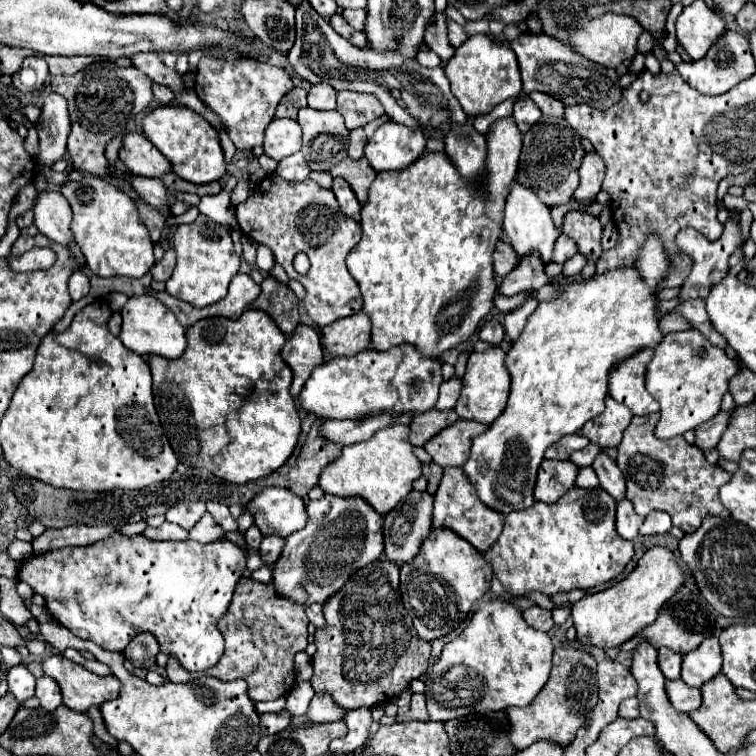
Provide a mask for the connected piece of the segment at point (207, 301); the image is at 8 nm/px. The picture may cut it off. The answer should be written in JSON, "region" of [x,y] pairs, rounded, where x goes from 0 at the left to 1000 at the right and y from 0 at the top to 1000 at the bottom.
{"region":[[[263,284],[261,292],[234,300],[229,324],[234,332],[234,351],[226,369],[221,372],[221,385],[229,393],[253,401],[255,406],[274,406],[292,398],[300,390],[300,377],[313,364],[319,348],[308,329],[303,303],[271,284]]]}

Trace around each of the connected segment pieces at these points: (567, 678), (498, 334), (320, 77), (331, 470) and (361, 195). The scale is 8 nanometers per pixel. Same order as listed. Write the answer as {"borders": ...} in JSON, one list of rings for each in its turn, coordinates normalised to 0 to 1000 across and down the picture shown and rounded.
{"borders":[[[[745,851],[742,856],[737,856],[731,861],[731,885],[726,893],[724,906],[716,911],[716,917],[708,922],[708,927],[692,938],[687,935],[673,935],[671,946],[676,954],[676,967],[673,967],[673,978],[684,991],[694,991],[700,985],[705,985],[713,978],[729,978],[739,985],[753,985],[763,970],[763,964],[774,956],[774,943],[784,938],[784,933],[790,930],[790,877],[782,869],[782,864],[776,864],[774,858],[761,856],[761,851]]],[[[655,422],[642,425],[642,430],[634,435],[634,448],[636,448],[636,451],[644,451],[644,454],[649,454],[649,456],[663,456],[665,446],[668,446],[668,435],[665,435],[665,430],[663,430],[660,425],[655,425]]],[[[401,1],[401,7],[390,9],[390,57],[380,70],[388,91],[406,104],[409,110],[435,110],[440,118],[467,118],[478,123],[491,123],[504,131],[509,149],[517,160],[533,163],[546,171],[557,171],[565,181],[586,184],[597,163],[618,160],[607,134],[602,134],[594,120],[594,107],[586,97],[586,89],[560,89],[552,78],[538,78],[530,70],[517,70],[517,65],[501,70],[491,62],[470,62],[459,57],[459,52],[448,49],[440,41],[435,28],[430,28],[417,12]]],[[[522,562],[499,570],[488,583],[454,591],[451,604],[427,620],[422,642],[438,655],[475,655],[485,660],[496,676],[512,681],[546,647],[546,636],[557,631],[557,610],[546,602],[538,573],[544,573],[538,562]]],[[[483,208],[475,210],[475,213],[467,213],[467,210],[451,213],[448,218],[443,218],[438,224],[438,231],[440,234],[454,234],[464,245],[464,250],[470,253],[470,258],[472,258],[478,271],[485,269],[488,247],[491,247],[491,242],[499,234],[499,229],[491,224],[491,218],[485,218]]]]}

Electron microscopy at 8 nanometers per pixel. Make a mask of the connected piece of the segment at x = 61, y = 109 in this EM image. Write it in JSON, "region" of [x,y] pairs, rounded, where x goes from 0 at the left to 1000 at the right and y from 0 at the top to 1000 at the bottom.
{"region":[[[65,123],[54,142],[54,155],[49,163],[54,202],[52,213],[67,221],[75,210],[83,210],[89,202],[89,181],[94,173],[89,134],[78,123]]]}

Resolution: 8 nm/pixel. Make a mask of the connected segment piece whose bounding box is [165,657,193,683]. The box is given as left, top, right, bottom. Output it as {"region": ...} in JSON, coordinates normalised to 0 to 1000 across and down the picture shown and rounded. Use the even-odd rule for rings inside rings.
{"region":[[[224,869],[224,877],[221,877],[221,898],[224,901],[234,901],[234,903],[247,903],[247,901],[253,901],[255,898],[255,893],[253,890],[247,890],[239,880],[237,880],[237,874],[231,874],[231,869]]]}

